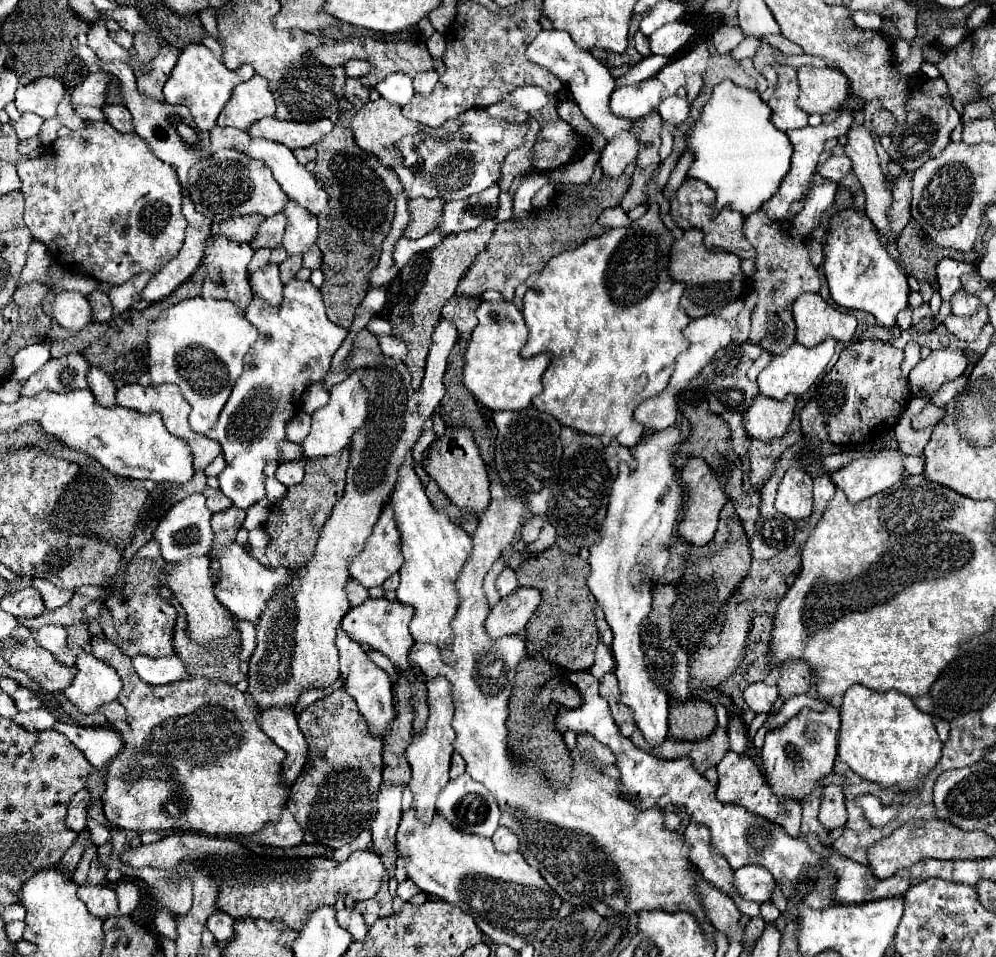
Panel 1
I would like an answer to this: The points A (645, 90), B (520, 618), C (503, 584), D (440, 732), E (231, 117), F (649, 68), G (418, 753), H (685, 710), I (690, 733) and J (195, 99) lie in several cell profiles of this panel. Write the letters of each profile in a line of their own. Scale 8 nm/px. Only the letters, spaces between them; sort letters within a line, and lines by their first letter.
A
B
C
D G
E
F
H I
J

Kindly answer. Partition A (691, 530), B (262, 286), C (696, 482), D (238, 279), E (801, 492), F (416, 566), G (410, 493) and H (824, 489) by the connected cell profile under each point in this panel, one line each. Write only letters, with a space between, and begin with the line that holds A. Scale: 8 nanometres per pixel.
A C
B
D
E
F G
H

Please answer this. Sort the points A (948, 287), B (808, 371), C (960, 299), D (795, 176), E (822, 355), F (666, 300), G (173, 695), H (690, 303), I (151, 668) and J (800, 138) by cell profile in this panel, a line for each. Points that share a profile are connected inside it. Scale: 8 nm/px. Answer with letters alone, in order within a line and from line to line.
A
B E
C
D J
F
G
H
I

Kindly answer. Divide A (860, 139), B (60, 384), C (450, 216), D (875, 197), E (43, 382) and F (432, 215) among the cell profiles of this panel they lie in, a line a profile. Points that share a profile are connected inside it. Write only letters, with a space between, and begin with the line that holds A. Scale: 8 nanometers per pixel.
A D
B E
C
F

